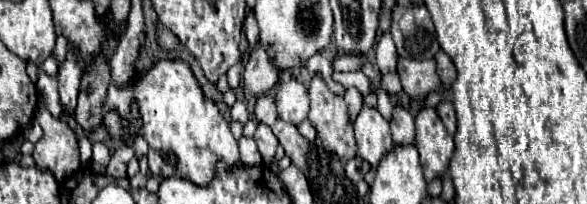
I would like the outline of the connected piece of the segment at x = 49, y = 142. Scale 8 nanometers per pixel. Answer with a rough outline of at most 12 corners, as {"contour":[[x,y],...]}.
{"contour":[[44,104],[32,158],[64,182],[80,168],[76,134]]}

